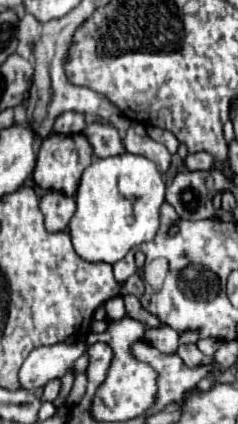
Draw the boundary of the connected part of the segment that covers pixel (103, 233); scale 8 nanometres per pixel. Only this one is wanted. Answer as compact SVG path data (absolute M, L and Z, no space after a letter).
M118 154L94 158L84 170L78 192L76 212L69 223L69 233L76 252L88 262L114 264L132 248L148 242L158 232L160 206L165 201L166 184L162 174L148 158Z

